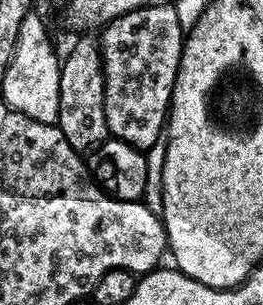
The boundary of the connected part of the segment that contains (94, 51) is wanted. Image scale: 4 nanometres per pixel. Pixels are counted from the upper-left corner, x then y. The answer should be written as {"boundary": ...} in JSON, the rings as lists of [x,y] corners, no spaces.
{"boundary":[[[81,37],[77,44],[69,51],[69,56],[64,56],[61,64],[61,76],[59,77],[59,117],[56,127],[61,130],[63,137],[67,137],[67,145],[78,153],[94,151],[105,140],[110,138],[107,125],[107,113],[105,112],[105,70],[101,68],[101,48],[98,40]]]}

